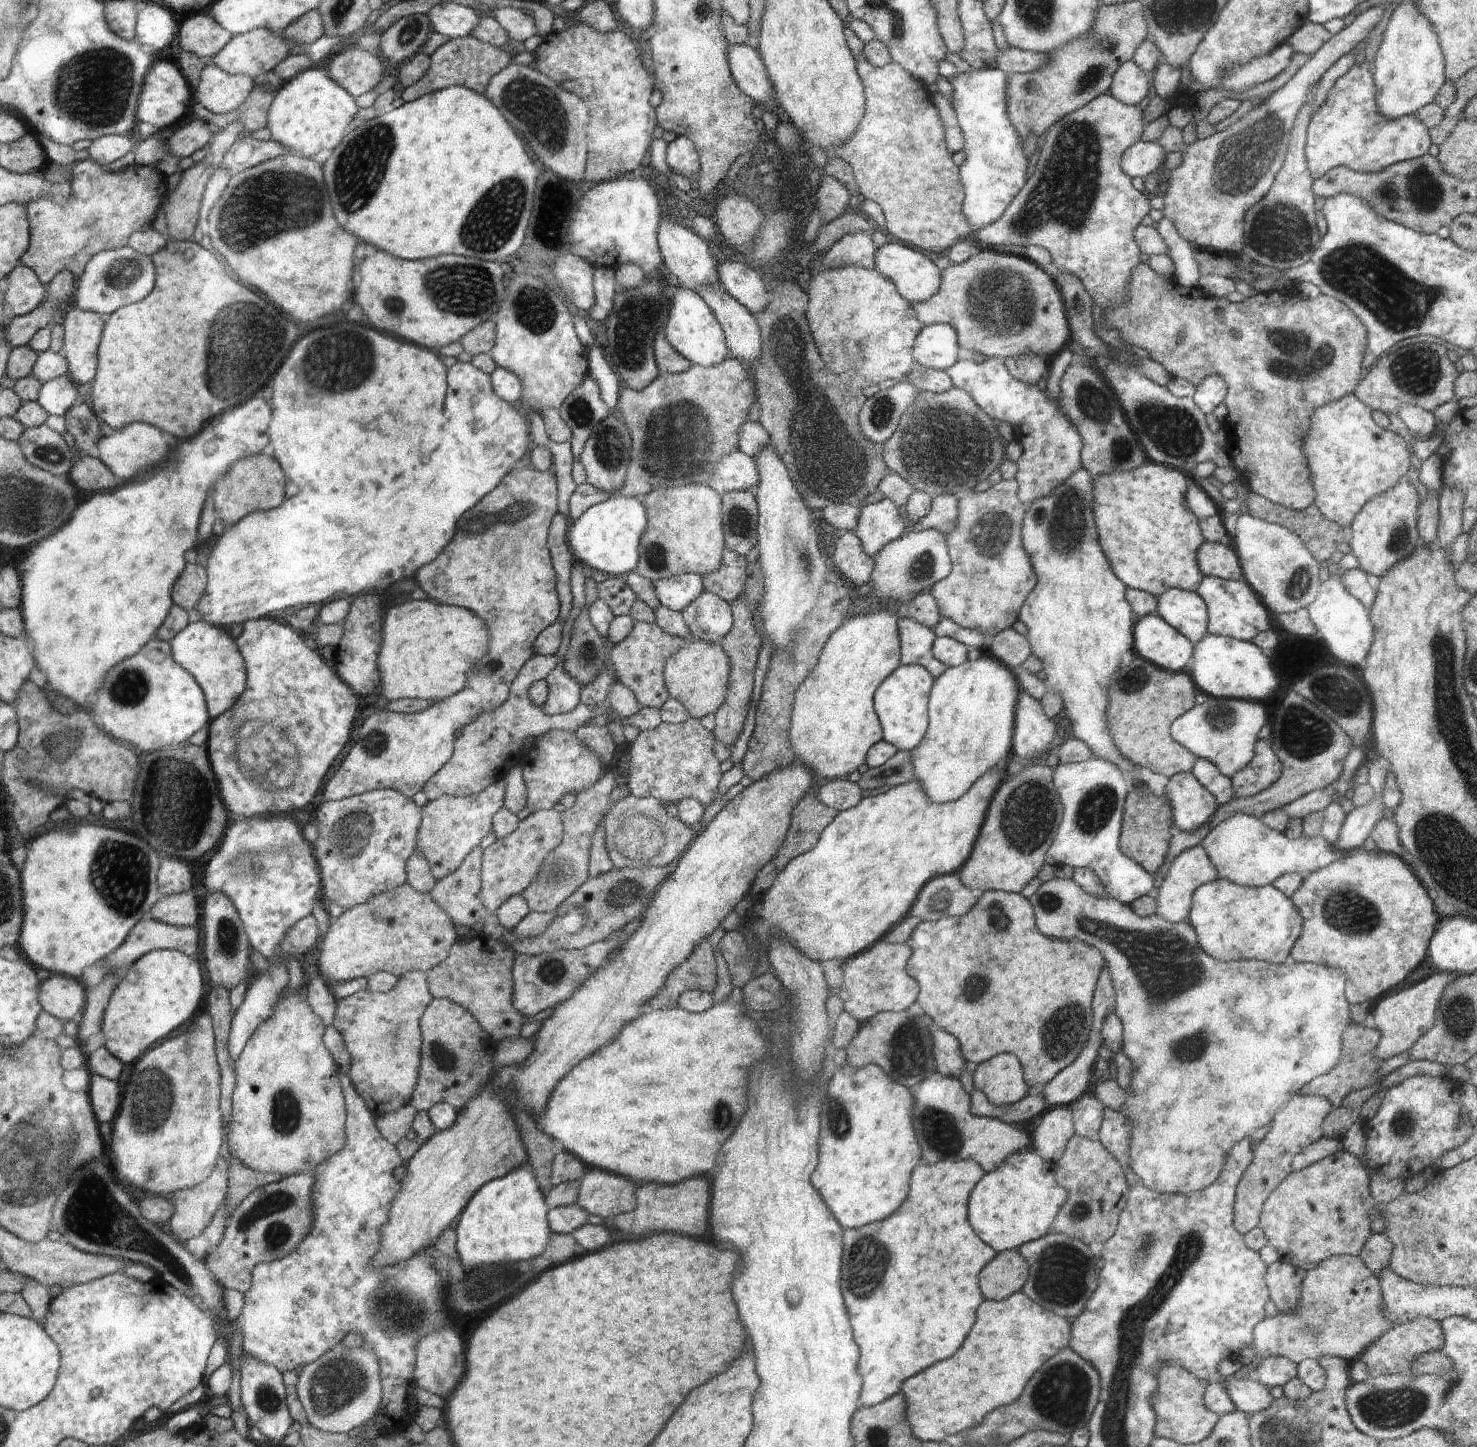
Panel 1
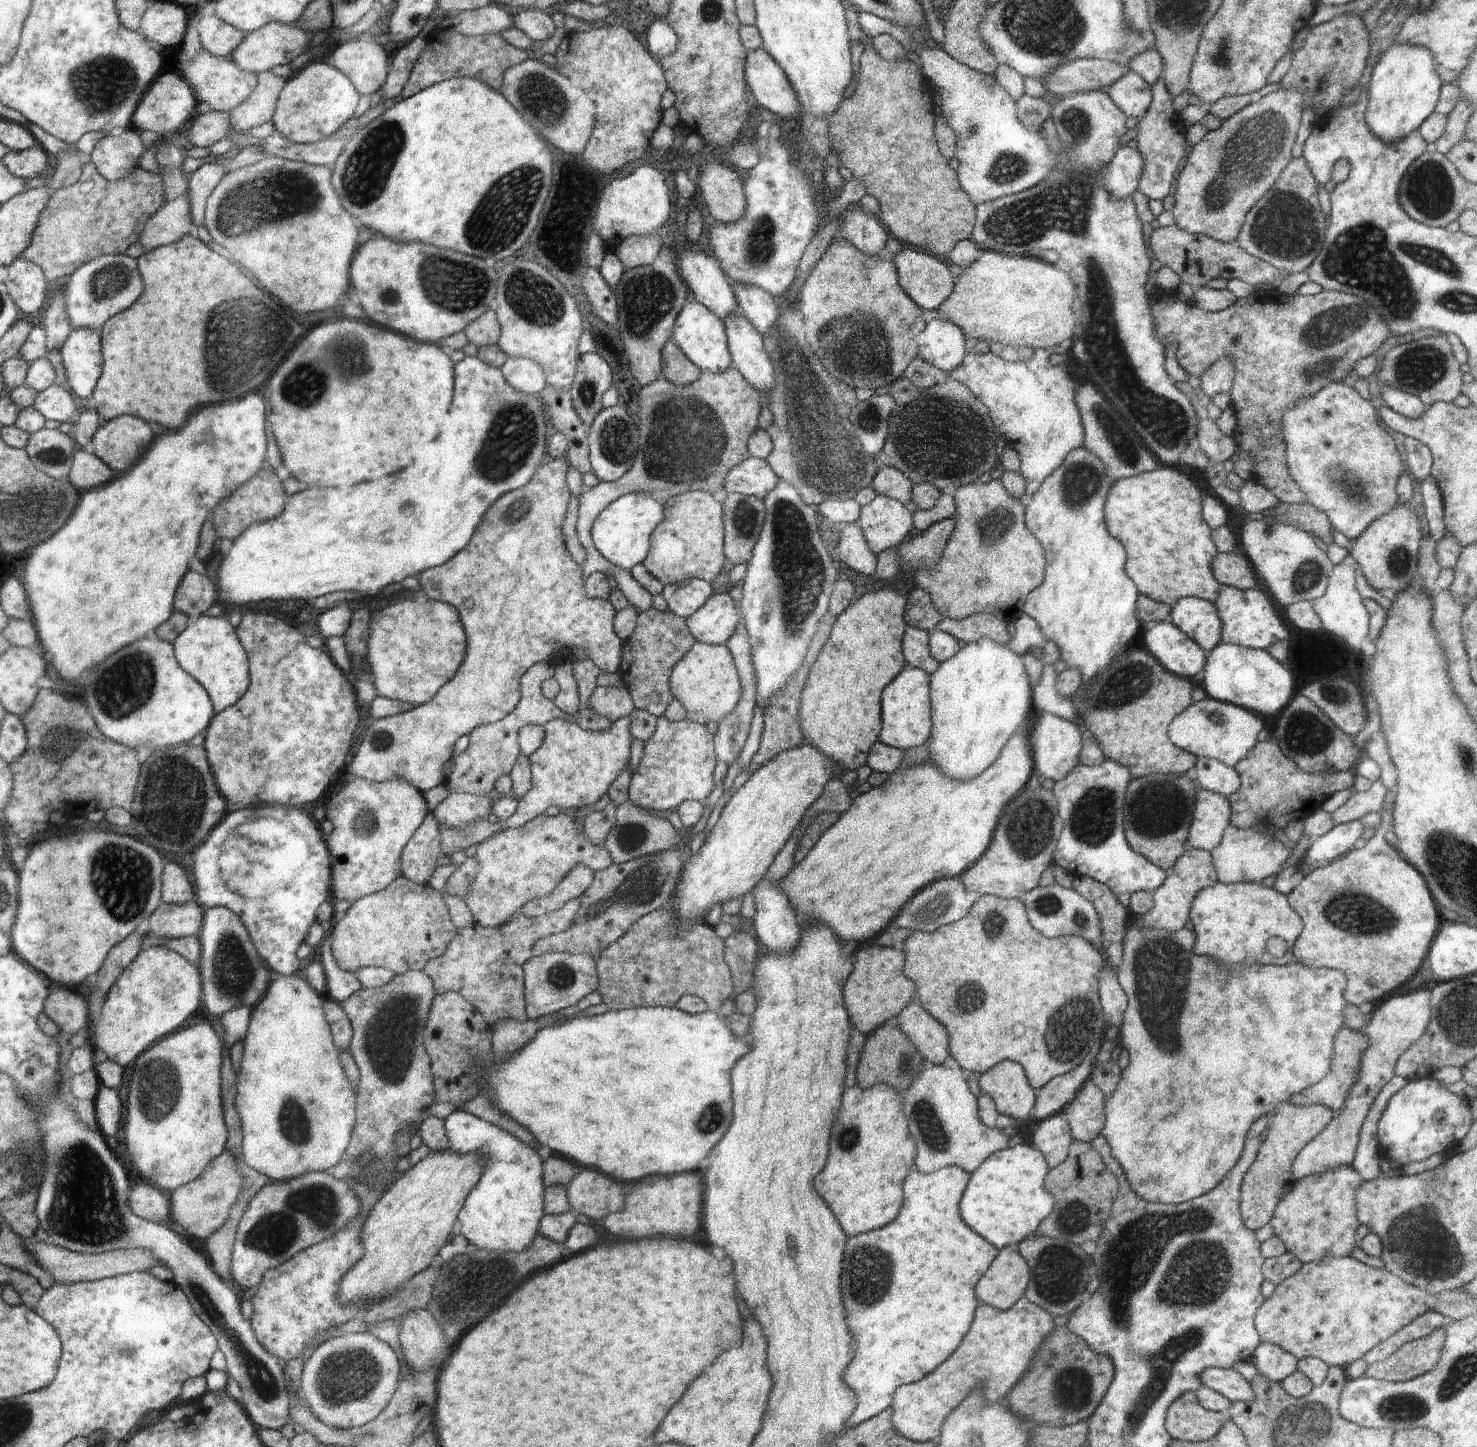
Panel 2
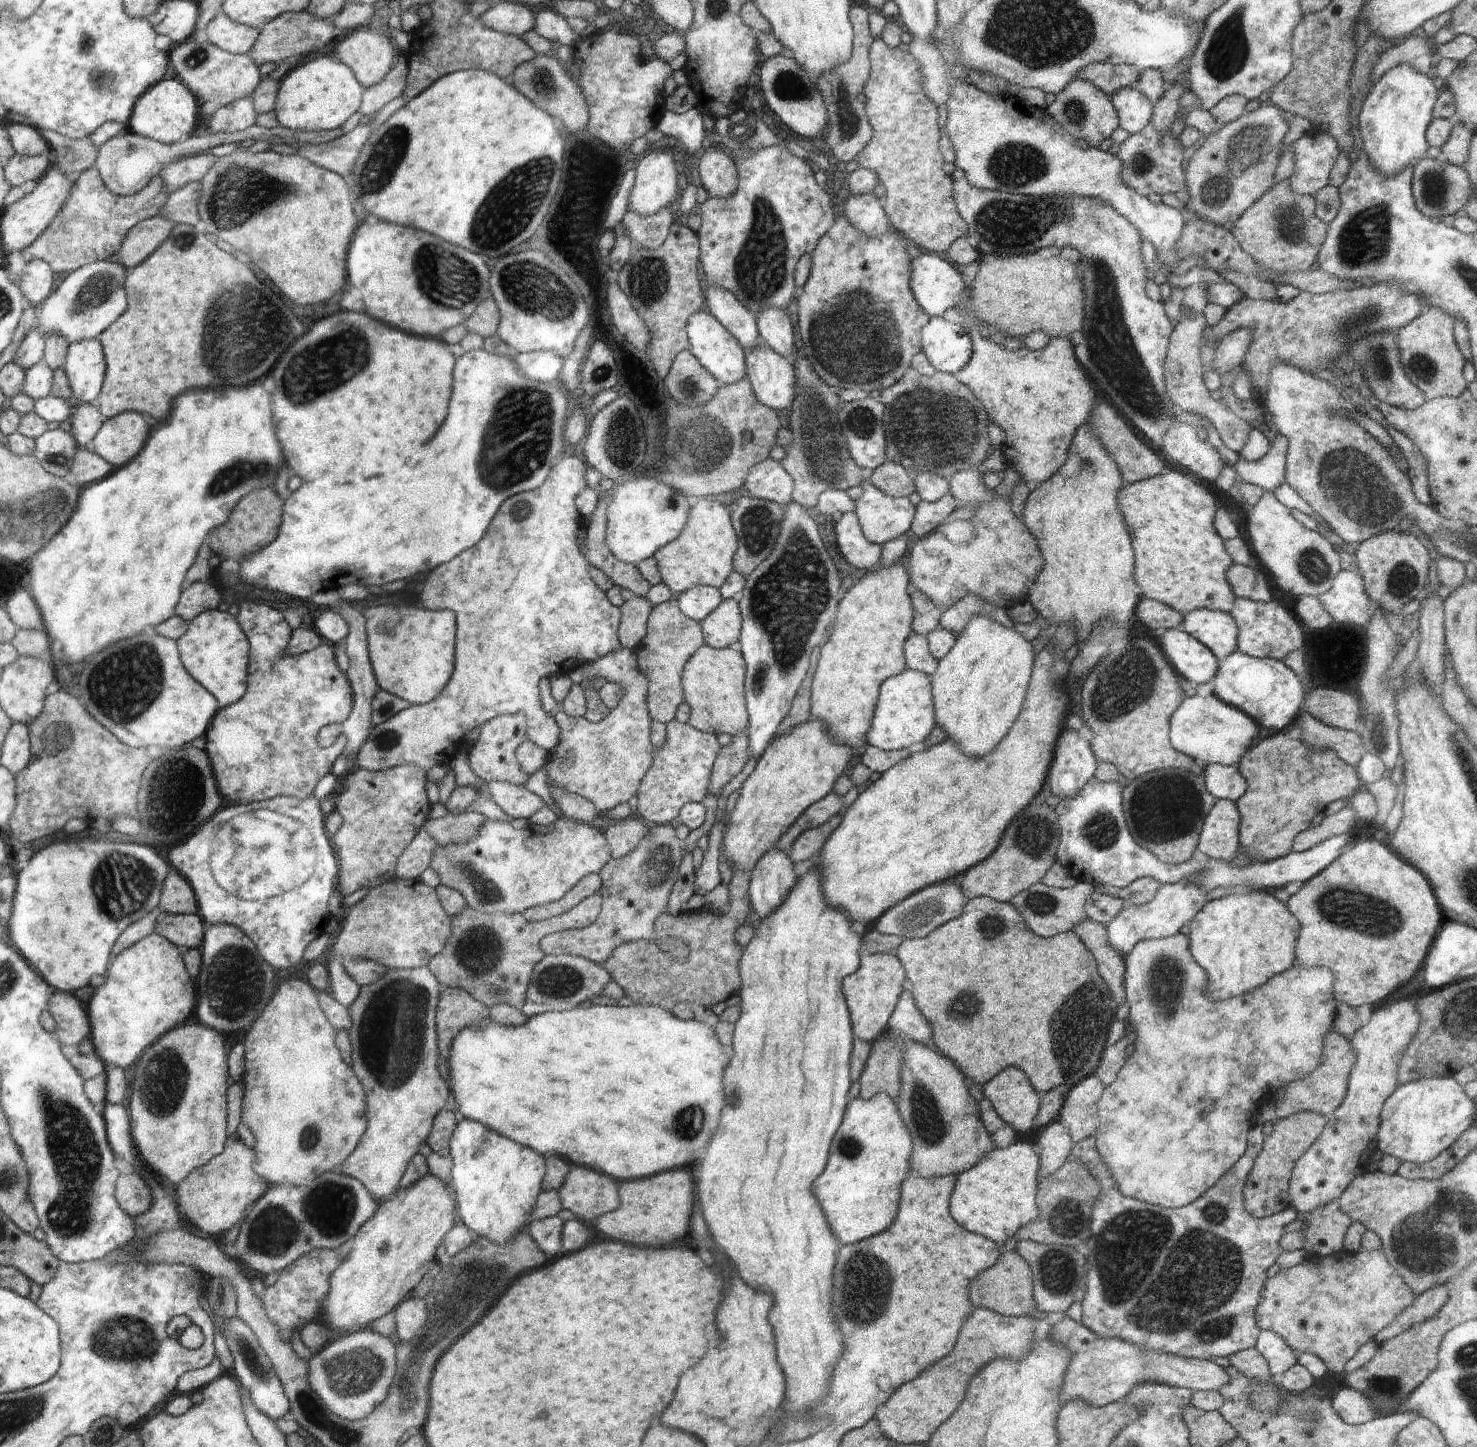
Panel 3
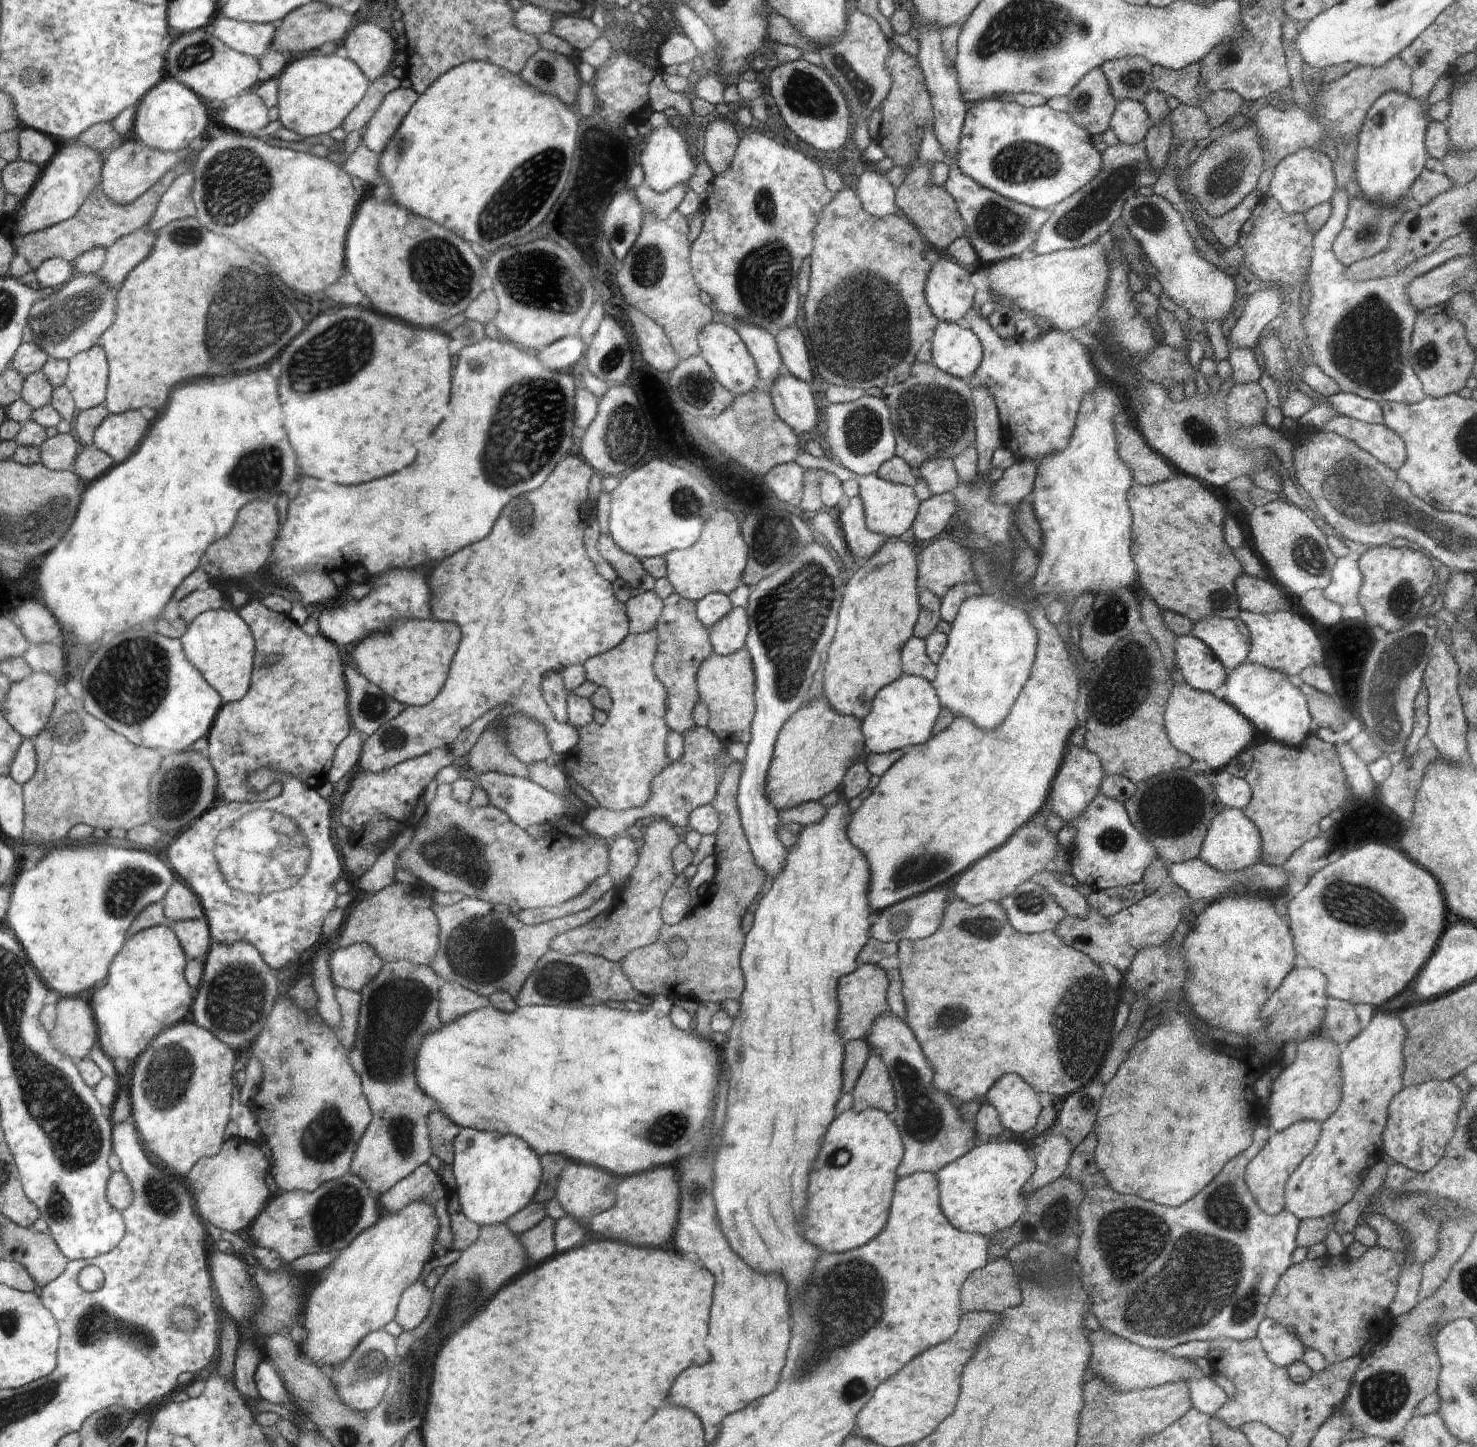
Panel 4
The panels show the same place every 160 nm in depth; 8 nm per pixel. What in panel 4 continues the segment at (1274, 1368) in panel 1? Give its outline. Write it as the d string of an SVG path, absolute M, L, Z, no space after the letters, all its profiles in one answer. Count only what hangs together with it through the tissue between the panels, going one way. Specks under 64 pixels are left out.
M1268 1317L1259 1324L1257 1337L1269 1359L1284 1368L1300 1361L1306 1349L1297 1336Z

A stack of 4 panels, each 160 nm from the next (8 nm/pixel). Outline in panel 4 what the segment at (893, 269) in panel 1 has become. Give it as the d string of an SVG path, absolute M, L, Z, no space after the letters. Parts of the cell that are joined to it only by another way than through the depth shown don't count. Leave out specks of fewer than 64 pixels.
M942 257L935 264L931 264L925 288L927 303L930 305L931 311L935 313L939 321L948 321L949 323L960 321L960 318L970 310L974 294L976 294L976 288L970 282L970 274L960 264Z

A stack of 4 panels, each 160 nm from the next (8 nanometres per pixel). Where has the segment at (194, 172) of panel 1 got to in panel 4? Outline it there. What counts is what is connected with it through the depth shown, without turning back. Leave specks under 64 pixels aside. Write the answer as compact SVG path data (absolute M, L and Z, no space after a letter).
M142 228L116 240L112 247L106 249L104 264L97 273L100 273L101 277L111 285L122 284L125 276L152 252L157 239L155 234L155 231Z

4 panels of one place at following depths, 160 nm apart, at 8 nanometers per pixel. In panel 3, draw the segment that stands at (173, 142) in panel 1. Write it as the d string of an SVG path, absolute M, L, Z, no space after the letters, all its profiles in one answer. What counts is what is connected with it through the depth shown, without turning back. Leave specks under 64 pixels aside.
M248 95L234 103L218 108L208 124L209 132L232 134L242 132L255 124L257 116L252 95Z

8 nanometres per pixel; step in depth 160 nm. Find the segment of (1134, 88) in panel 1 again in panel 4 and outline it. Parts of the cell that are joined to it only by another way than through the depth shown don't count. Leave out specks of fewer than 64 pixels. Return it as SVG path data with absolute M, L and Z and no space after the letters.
M1132 99L1117 101L1109 122L1120 143L1127 145L1143 141L1152 125L1145 104Z

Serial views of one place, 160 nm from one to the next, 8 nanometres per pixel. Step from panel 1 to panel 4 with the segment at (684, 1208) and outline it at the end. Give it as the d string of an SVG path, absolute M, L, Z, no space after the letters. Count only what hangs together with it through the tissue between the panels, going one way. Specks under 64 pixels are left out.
M656 1168L655 1171L623 1177L615 1206L596 1215L587 1225L596 1234L610 1240L621 1240L636 1246L664 1246L677 1230L678 1196L681 1196L681 1190L678 1190L674 1168Z

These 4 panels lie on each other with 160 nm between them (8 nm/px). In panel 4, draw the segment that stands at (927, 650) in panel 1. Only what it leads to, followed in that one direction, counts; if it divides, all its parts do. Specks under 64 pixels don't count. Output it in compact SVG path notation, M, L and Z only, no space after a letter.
M912 636L902 650L903 674L924 677L933 681L938 674L938 665L927 655L926 640Z

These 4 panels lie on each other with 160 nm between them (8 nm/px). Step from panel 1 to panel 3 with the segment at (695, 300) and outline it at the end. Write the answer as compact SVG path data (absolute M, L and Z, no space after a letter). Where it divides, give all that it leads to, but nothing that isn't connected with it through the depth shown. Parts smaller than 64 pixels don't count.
M703 307L692 314L686 323L685 331L689 340L688 349L719 384L732 384L746 377L746 350L710 311L705 311Z

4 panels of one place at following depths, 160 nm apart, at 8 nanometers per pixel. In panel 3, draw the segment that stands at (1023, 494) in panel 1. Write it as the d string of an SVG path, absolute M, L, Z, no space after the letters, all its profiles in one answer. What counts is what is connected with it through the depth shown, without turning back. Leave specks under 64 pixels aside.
M973 325L970 328L970 332L972 340L974 341L974 354L971 356L971 360L967 366L955 375L963 381L965 385L968 385L968 388L971 388L971 391L979 397L983 407L988 411L988 416L991 416L992 422L996 423L1005 432L1005 442L1000 446L1000 448L1003 451L1003 455L1005 456L1008 465L1019 474L1019 478L1024 482L1037 482L1037 484L1043 483L1060 470L1060 467L1067 459L1067 452L1073 436L1077 433L1077 430L1080 427L1088 424L1091 412L1093 411L1093 406L1096 404L1092 381L1090 384L1088 381L1089 379L1086 378L1088 374L1086 374L1083 366L1076 360L1075 350L1073 349L1074 346L1071 345L1068 338L1060 337L1051 339L1050 343L1042 350L1031 351L1027 347L1024 347L1020 350L1012 351L1011 349L1001 347L996 344L995 341L982 337L982 334L979 333L979 325Z

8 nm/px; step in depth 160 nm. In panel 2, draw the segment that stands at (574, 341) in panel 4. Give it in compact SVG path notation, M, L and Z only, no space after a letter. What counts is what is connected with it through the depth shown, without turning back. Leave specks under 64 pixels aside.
M508 357L501 369L508 384L517 391L536 396L546 388L543 369L533 360L524 357Z

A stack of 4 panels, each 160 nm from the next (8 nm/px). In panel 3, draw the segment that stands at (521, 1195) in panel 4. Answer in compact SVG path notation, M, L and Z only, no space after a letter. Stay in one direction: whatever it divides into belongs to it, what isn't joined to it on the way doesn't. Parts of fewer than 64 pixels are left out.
M462 1117L449 1140L453 1160L451 1179L459 1204L460 1218L475 1237L484 1237L499 1245L517 1238L520 1228L530 1220L536 1196L544 1178L544 1156L536 1149L493 1131L480 1121Z

